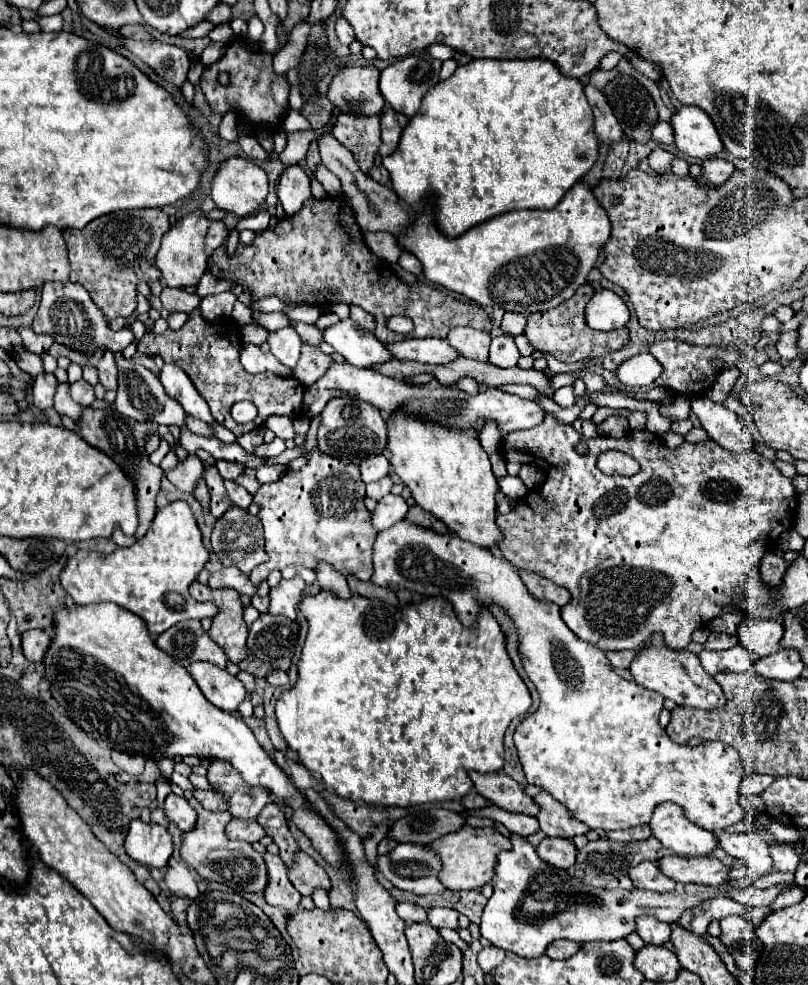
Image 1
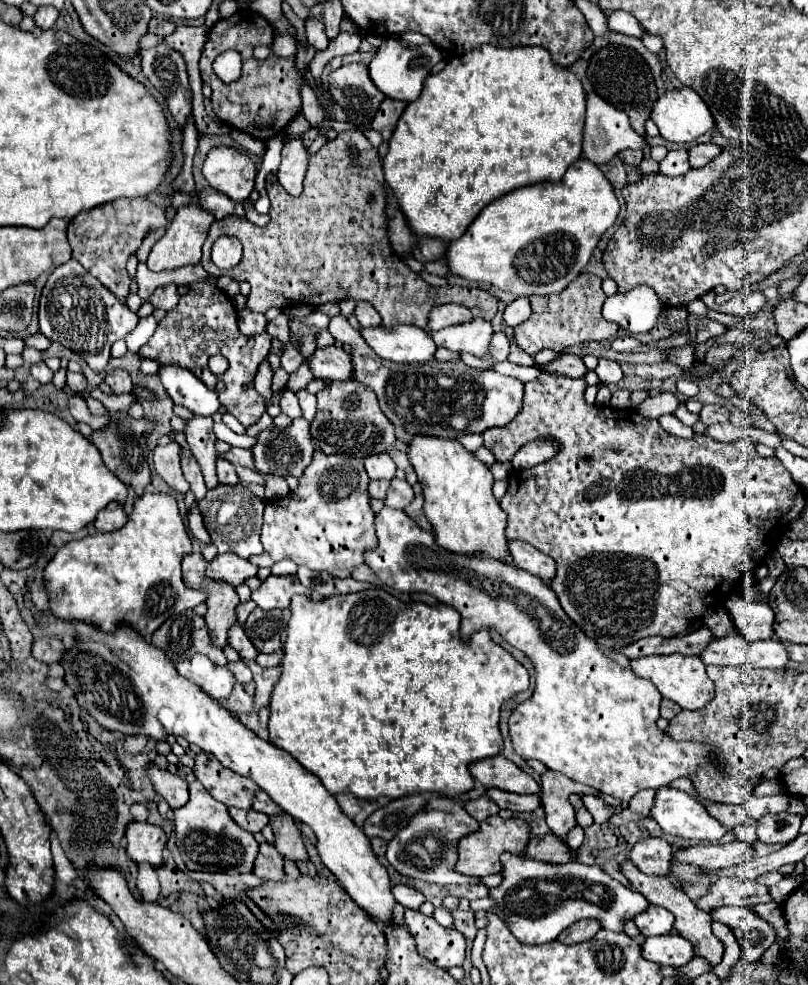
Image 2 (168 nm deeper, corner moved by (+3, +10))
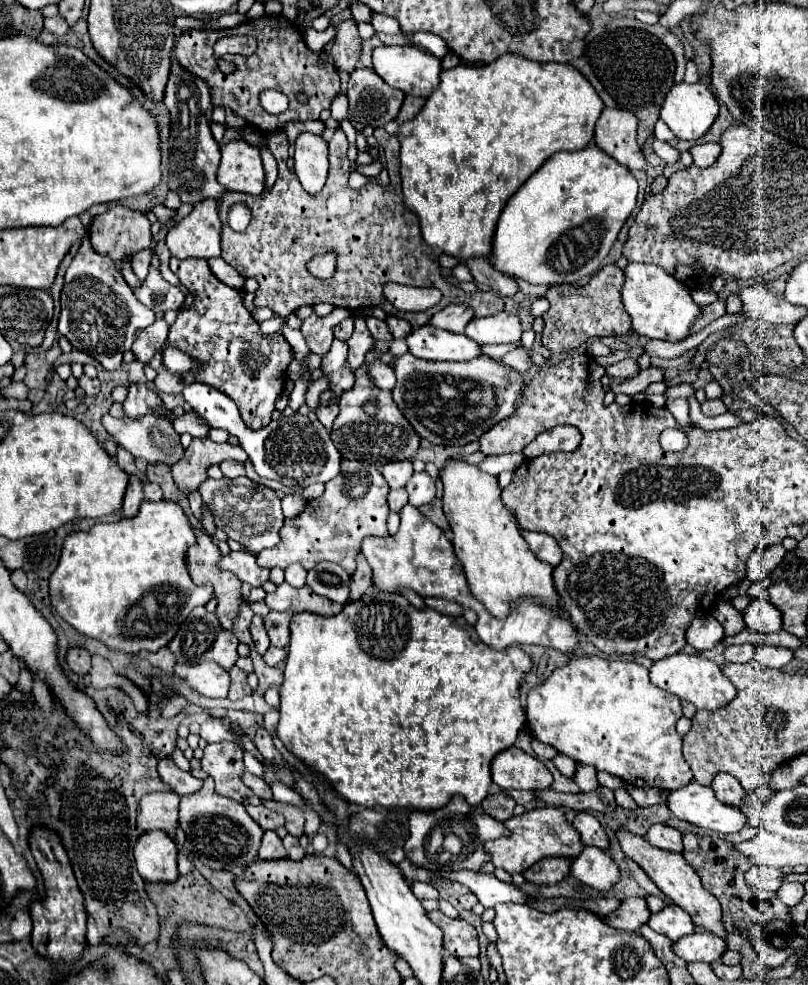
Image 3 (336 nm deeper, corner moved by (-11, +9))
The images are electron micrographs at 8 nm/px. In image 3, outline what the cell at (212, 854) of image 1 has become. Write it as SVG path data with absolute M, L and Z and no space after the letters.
M211 778L203 782L197 794L181 798L179 824L187 832L189 850L211 870L227 870L231 866L247 868L251 862L257 862L259 842L265 832L255 826L257 822L245 812L243 804L217 794Z

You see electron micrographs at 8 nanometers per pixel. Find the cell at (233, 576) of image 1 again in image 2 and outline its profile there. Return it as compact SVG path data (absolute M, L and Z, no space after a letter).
M233 553L217 555L209 565L207 565L207 577L213 581L225 581L233 587L239 587L247 577L257 575L257 565L249 563L247 559L241 559Z

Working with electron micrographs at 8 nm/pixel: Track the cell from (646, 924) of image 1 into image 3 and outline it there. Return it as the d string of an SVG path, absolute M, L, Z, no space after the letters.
M667 904L661 912L651 914L649 922L647 922L655 932L669 936L673 942L679 940L681 936L687 936L693 932L693 922L691 916L681 910L675 904Z

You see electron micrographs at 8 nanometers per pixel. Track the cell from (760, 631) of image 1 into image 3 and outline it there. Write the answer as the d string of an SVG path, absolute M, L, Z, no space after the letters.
M757 598L753 600L745 612L743 612L743 618L745 618L745 624L755 630L755 632L761 632L761 634L771 634L771 632L779 632L781 630L781 614L779 610L763 600L763 598Z

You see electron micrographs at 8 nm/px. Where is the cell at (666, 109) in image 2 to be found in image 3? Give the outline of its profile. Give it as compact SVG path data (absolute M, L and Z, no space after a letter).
M675 84L661 106L661 118L681 140L699 140L719 116L719 102L713 92L697 84Z

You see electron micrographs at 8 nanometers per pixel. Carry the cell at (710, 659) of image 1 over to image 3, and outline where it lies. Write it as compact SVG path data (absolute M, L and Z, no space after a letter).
M741 644L741 646L729 646L725 648L723 656L727 662L749 662L755 654L755 646L753 644Z

